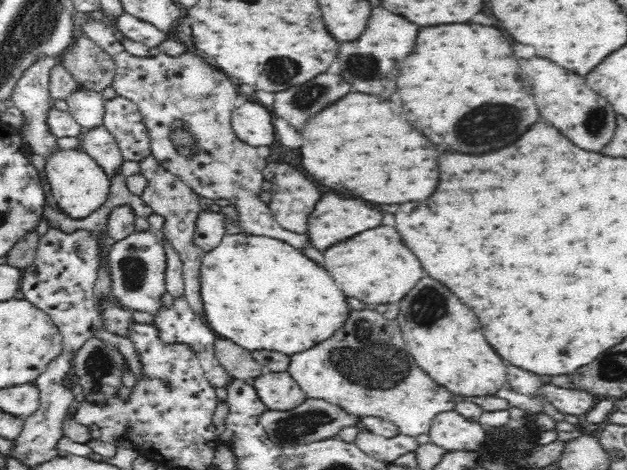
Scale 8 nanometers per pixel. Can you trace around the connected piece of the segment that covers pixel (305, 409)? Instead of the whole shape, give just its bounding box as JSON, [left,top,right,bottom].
[259,399,361,446]

